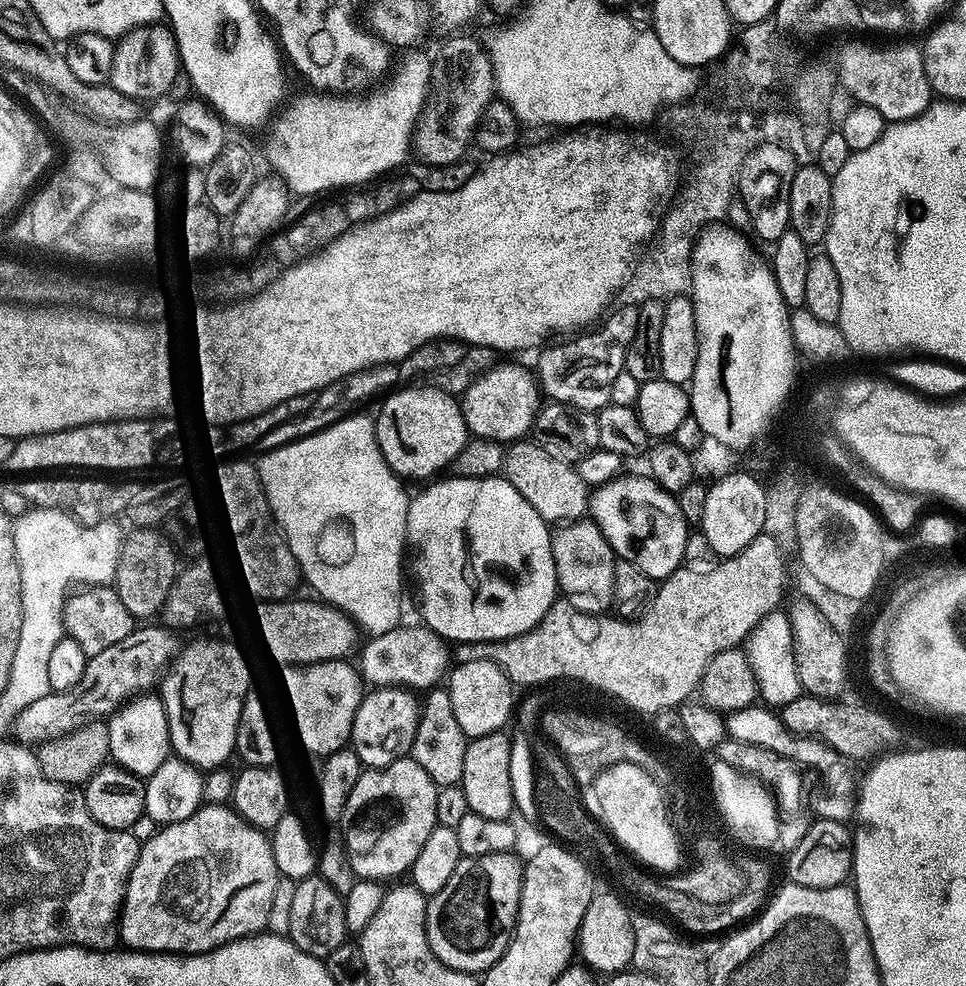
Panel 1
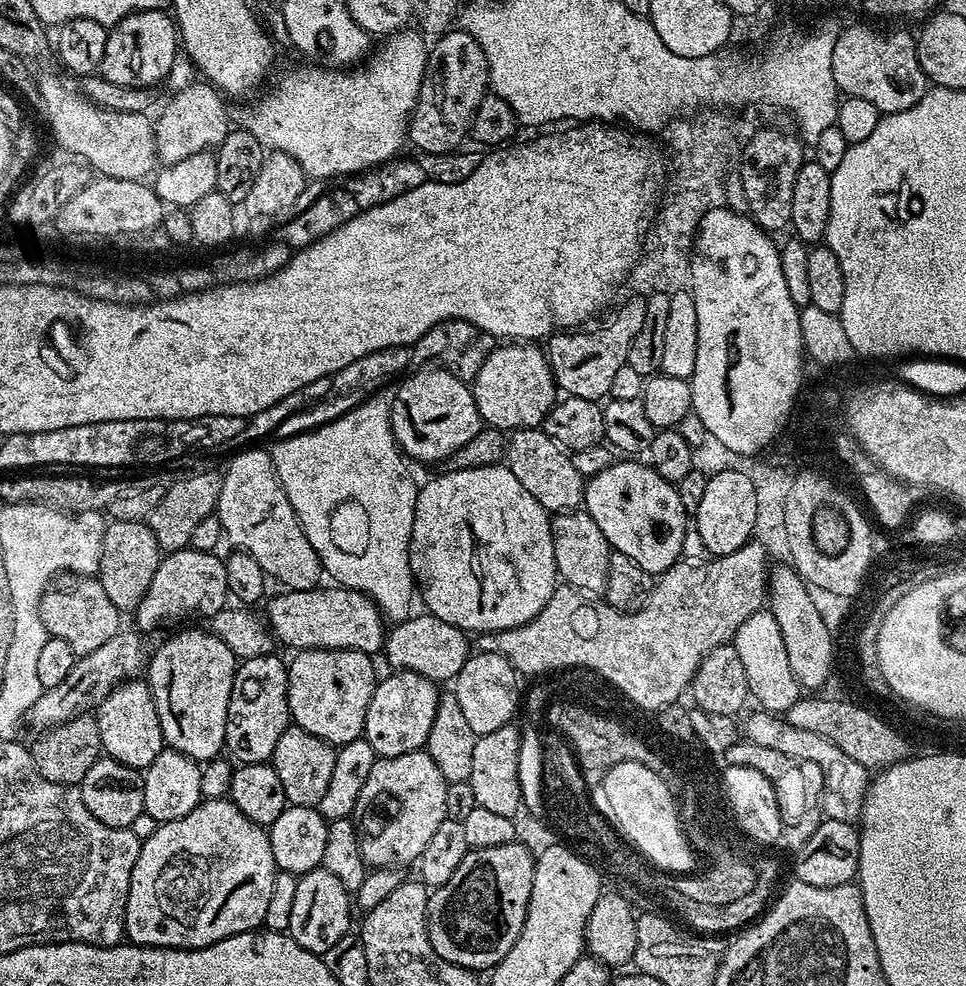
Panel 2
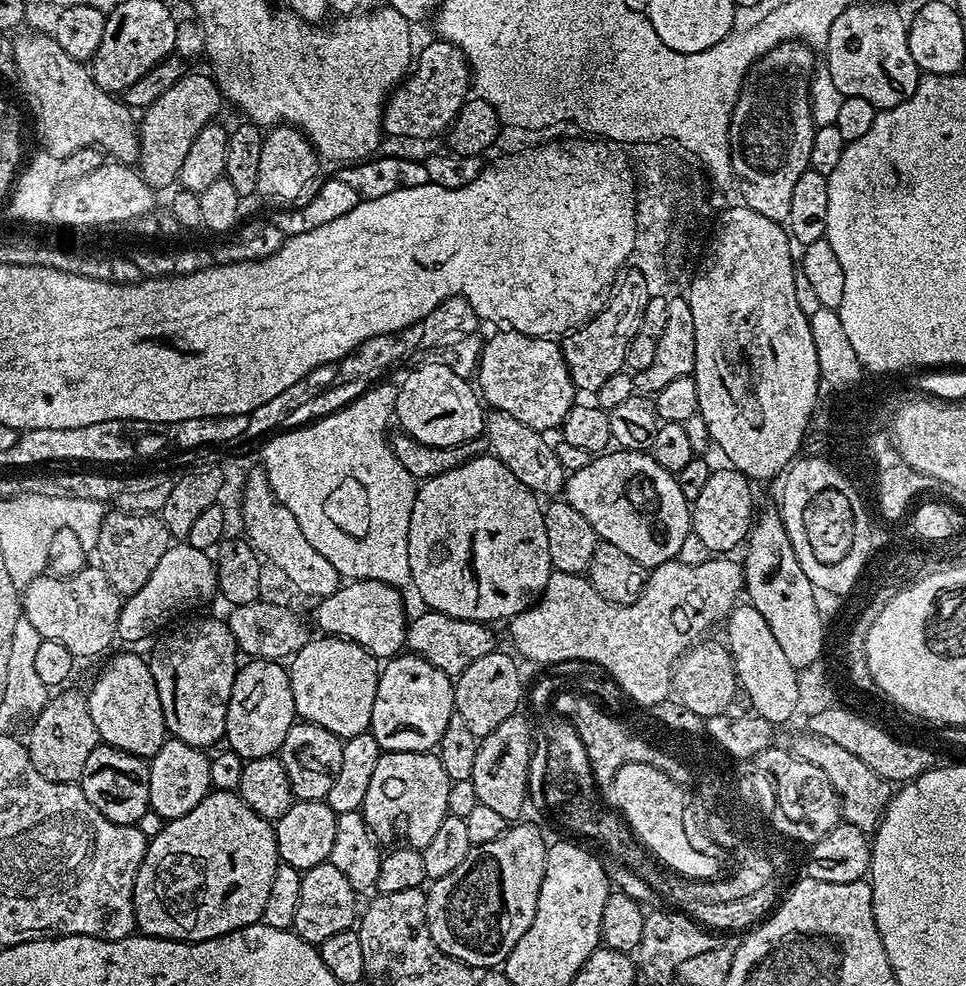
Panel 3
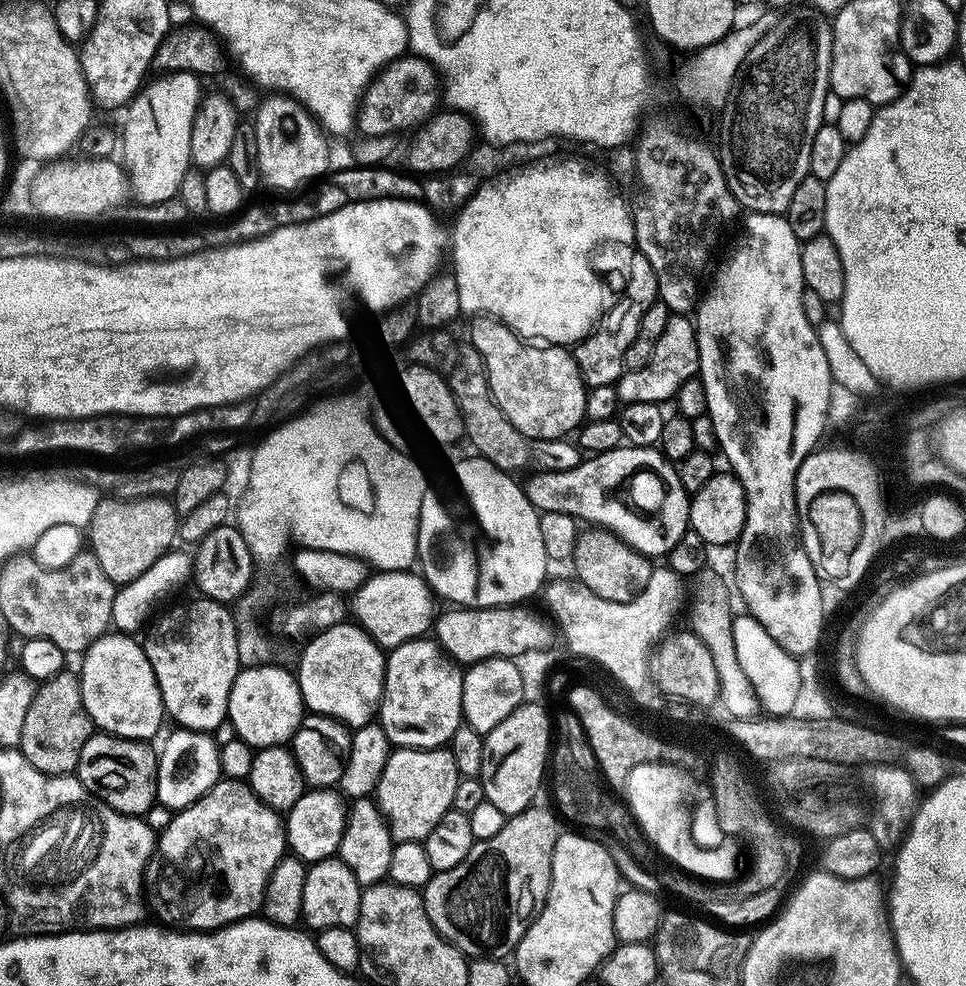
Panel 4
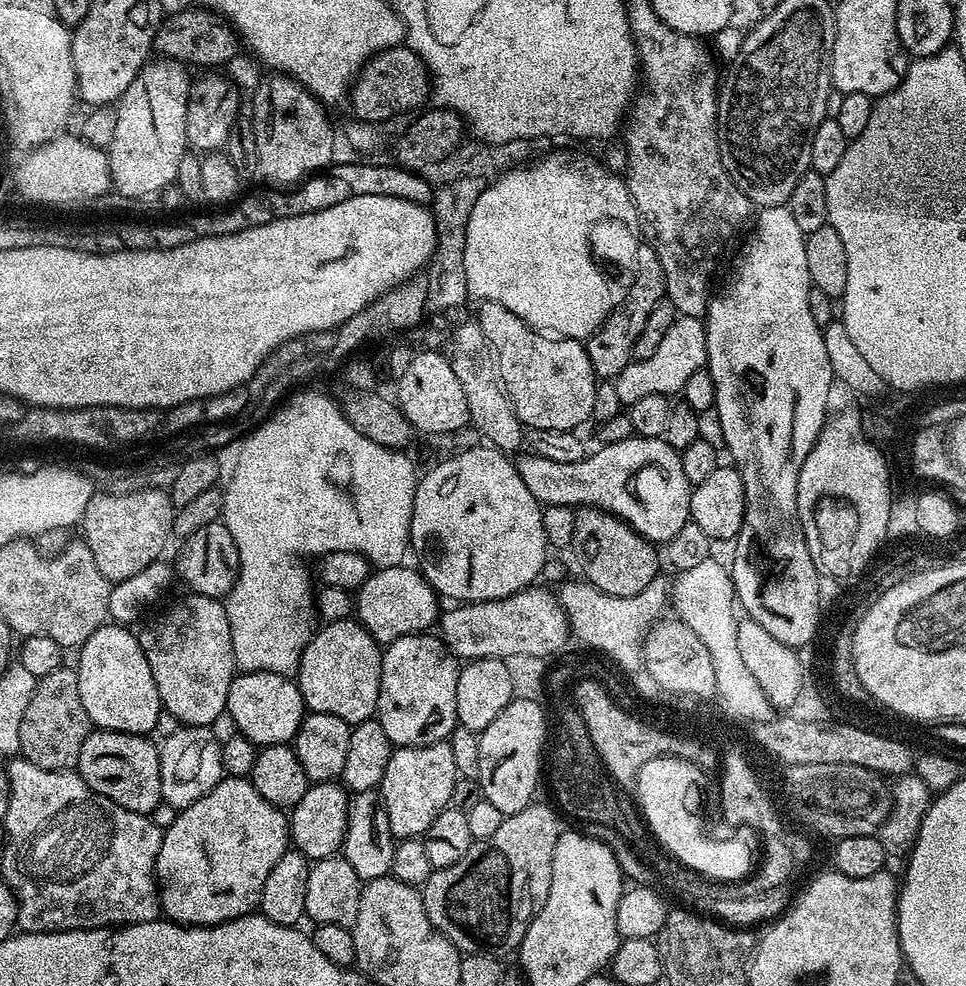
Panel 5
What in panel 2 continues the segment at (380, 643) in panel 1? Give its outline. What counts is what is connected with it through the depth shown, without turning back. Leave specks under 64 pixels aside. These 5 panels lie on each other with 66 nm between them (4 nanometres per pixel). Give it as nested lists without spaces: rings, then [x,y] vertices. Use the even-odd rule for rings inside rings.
[[[412,614],[391,625],[382,645],[383,654],[388,659],[389,669],[413,672],[433,682],[451,681],[470,655],[470,640],[463,630],[441,624],[434,616]]]

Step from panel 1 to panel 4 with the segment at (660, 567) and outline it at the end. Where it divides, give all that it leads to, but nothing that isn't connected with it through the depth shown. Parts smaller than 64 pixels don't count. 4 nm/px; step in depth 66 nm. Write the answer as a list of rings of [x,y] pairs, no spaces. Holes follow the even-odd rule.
[[[621,446],[589,455],[570,470],[537,471],[529,478],[528,484],[526,480],[523,489],[539,513],[566,512],[575,516],[577,521],[589,520],[587,522],[589,525],[613,532],[618,539],[627,540],[629,544],[641,550],[648,550],[651,544],[656,544],[661,554],[673,548],[684,532],[690,528],[688,523],[690,493],[682,486],[677,465],[667,460],[660,453],[659,447]]]

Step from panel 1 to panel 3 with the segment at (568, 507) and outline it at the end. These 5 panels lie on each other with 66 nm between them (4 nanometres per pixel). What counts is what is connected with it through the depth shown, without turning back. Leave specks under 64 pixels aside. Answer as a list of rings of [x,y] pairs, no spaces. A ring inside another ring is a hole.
[[[492,410],[487,413],[483,435],[488,441],[491,455],[502,461],[510,470],[510,474],[514,474],[514,478],[522,482],[522,486],[541,497],[548,496],[547,498],[555,497],[563,489],[566,469],[562,466],[555,447],[544,441],[545,433],[534,431],[530,426],[512,418],[510,414]]]

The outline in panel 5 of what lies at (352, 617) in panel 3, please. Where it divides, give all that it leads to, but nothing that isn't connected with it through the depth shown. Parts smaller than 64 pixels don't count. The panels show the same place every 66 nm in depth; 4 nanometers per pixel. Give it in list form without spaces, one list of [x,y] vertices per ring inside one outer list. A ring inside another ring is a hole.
[[[415,567],[380,568],[369,575],[366,583],[355,593],[355,615],[364,629],[376,640],[377,644],[393,644],[400,636],[423,633],[437,623],[436,600],[438,593],[429,584],[424,573]]]

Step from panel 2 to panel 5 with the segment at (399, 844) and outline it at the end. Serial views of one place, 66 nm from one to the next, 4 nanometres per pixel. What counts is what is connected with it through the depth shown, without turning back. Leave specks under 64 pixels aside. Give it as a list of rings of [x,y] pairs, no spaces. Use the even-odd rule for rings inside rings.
[[[451,743],[424,744],[421,748],[397,747],[390,762],[386,762],[386,774],[382,774],[378,789],[393,837],[423,837],[430,822],[434,822],[440,811],[451,805],[457,779]]]

